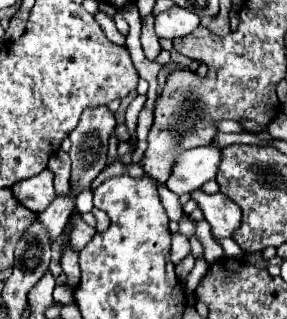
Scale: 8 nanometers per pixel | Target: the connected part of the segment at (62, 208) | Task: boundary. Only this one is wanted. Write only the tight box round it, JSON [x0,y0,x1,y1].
[38,194,76,240]

